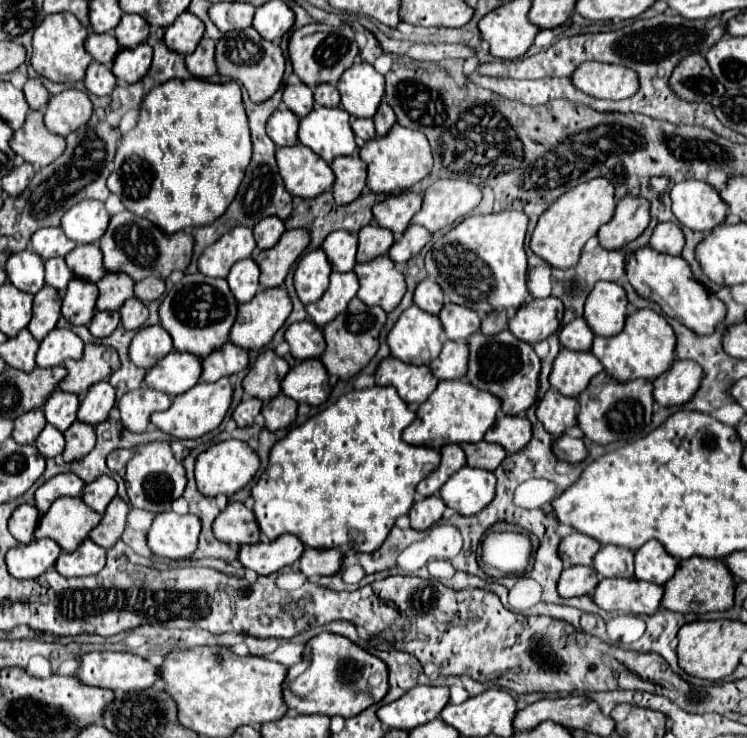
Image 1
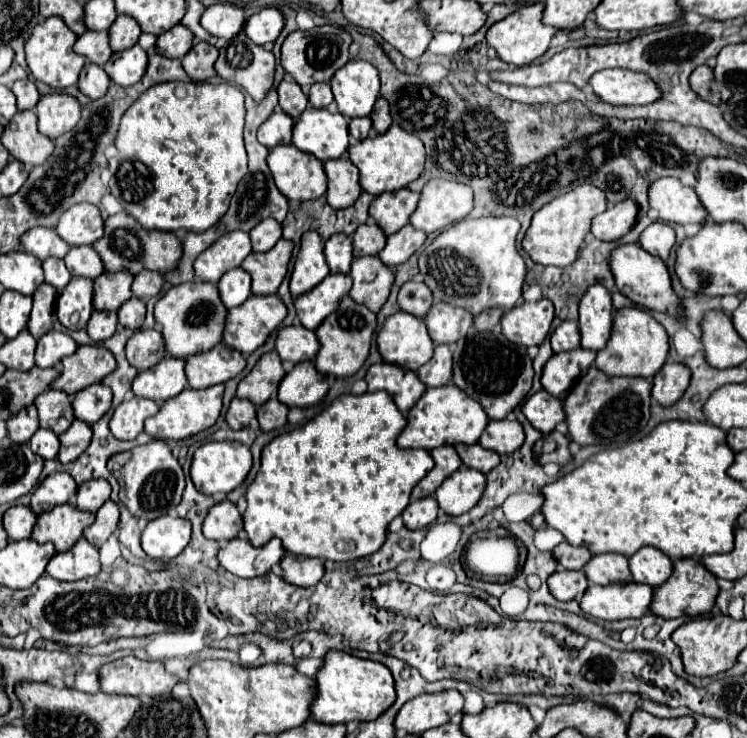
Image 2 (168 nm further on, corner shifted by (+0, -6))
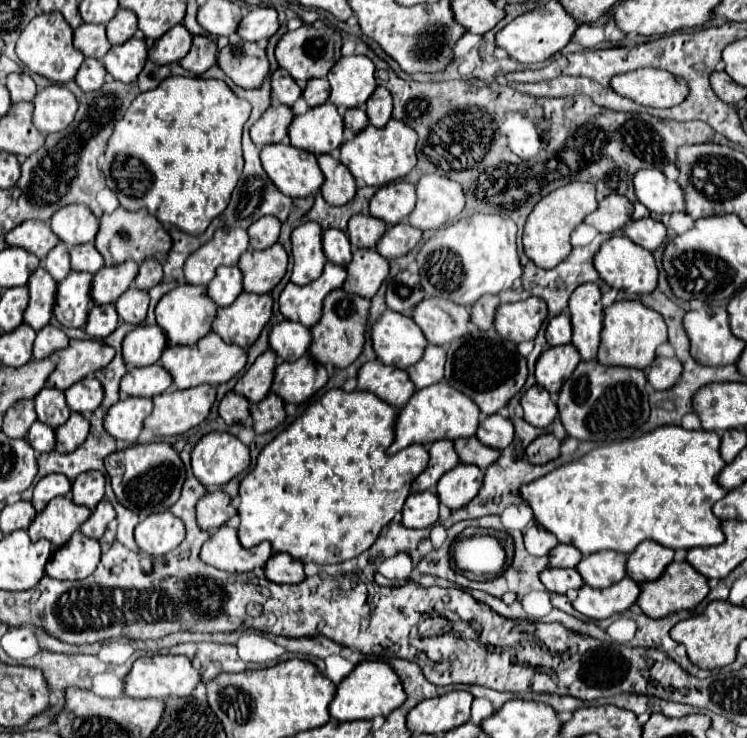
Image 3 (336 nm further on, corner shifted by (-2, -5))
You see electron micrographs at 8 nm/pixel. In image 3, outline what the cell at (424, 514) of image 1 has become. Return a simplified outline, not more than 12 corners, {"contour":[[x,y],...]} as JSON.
{"contour":[[434,490],[410,494],[402,524],[430,528],[438,522]]}

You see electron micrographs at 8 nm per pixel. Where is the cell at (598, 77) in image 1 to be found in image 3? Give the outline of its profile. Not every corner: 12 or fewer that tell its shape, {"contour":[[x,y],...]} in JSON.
{"contour":[[656,68],[610,78],[632,102],[672,108],[688,94],[684,80]]}

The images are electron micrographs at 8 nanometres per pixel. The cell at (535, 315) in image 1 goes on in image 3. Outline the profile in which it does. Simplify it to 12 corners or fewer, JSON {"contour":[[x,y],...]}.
{"contour":[[542,298],[500,304],[496,332],[510,342],[534,340],[548,316]]}

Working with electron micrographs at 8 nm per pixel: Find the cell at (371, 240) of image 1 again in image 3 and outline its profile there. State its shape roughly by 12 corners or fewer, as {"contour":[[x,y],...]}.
{"contour":[[356,214],[348,236],[356,248],[374,248],[386,224]]}

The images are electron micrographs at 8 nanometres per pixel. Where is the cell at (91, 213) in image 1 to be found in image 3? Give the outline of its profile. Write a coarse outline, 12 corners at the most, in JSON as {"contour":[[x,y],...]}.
{"contour":[[68,204],[50,228],[64,244],[94,242],[100,222],[88,206]]}

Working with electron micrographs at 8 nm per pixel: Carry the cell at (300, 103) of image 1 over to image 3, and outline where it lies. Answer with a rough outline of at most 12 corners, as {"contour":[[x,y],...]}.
{"contour":[[286,70],[272,74],[272,102],[292,106],[302,88]]}

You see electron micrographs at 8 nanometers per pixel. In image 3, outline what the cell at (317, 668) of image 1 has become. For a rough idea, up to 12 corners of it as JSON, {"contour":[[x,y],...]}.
{"contour":[[362,660],[340,684],[330,716],[388,716],[404,700],[390,664]]}

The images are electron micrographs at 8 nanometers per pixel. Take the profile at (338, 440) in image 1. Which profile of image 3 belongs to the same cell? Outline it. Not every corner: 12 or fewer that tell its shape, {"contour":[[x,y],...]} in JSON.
{"contour":[[328,390],[240,482],[244,548],[366,552],[428,466],[396,410]]}

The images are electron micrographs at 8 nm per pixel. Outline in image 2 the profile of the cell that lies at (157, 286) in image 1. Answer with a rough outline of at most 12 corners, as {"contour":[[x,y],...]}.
{"contour":[[140,271],[132,293],[148,301],[164,283],[156,271]]}

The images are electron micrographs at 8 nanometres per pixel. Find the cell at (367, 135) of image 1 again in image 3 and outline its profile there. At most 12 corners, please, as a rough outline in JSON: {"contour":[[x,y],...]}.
{"contour":[[364,108],[346,110],[344,126],[352,134],[366,128],[368,116]]}

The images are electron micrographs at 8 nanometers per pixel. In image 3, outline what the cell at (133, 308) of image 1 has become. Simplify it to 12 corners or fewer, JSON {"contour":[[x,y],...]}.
{"contour":[[128,288],[116,300],[118,316],[132,326],[144,322],[148,292]]}

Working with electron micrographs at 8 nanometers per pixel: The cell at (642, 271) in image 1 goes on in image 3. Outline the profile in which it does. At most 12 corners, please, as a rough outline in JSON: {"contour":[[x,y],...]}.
{"contour":[[626,236],[606,240],[594,266],[608,286],[652,294],[652,252]]}

